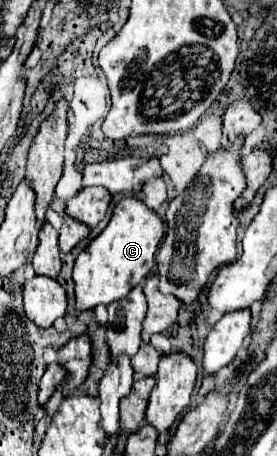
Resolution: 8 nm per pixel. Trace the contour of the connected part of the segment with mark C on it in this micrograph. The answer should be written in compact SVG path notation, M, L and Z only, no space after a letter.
M135 197L121 199L107 227L75 259L75 309L87 311L97 305L109 305L123 299L139 285L155 265L155 253L163 239L163 221L143 201Z

